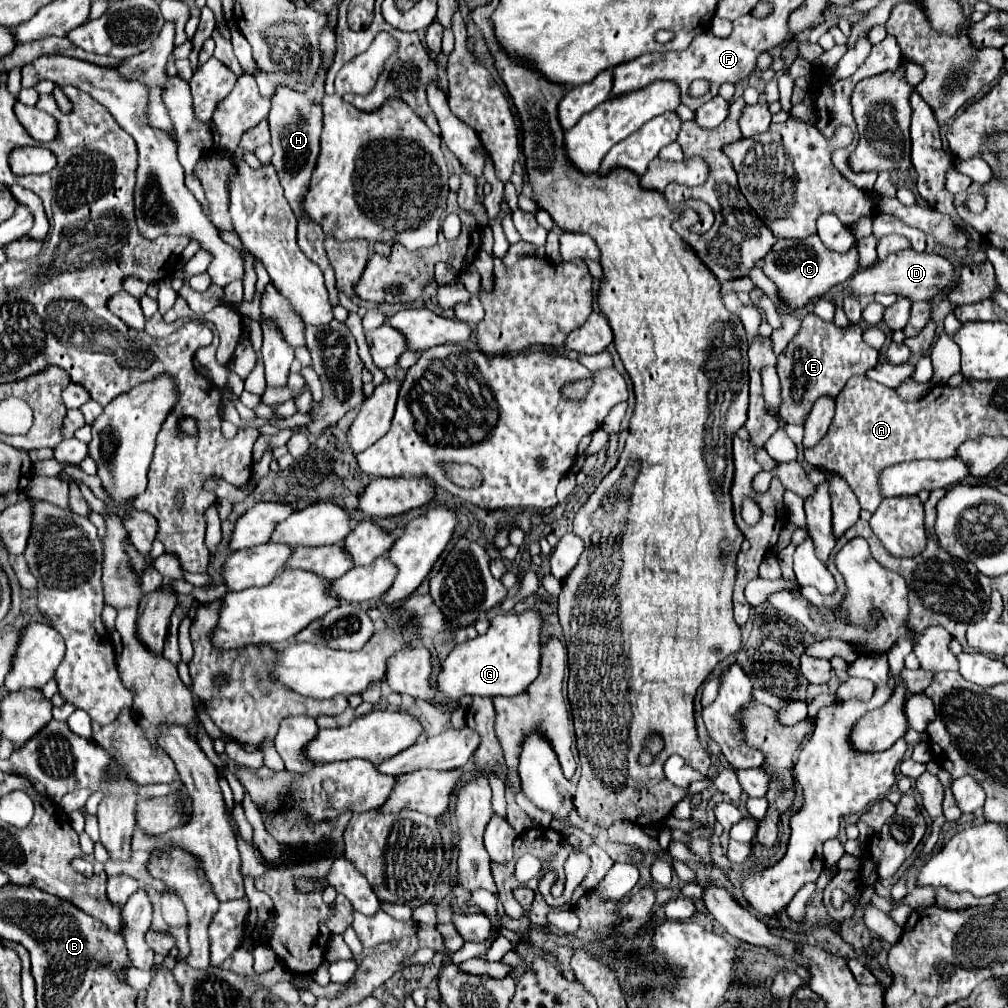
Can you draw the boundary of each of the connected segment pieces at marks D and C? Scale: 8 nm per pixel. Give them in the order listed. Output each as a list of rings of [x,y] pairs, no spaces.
[[[899,251],[883,261],[877,261],[867,269],[861,269],[849,281],[849,291],[859,299],[867,299],[875,293],[895,293],[897,297],[909,297],[911,301],[929,301],[941,295],[953,283],[955,283],[955,269],[951,261],[947,261],[945,257],[939,257],[935,253]]]
[[[811,235],[803,241],[779,239],[773,251],[763,259],[765,275],[779,287],[781,301],[787,301],[791,309],[797,309],[807,301],[811,301],[813,297],[827,293],[837,283],[845,283],[857,269],[859,269],[857,245],[853,245],[853,249],[847,253],[835,253],[825,249],[825,245],[817,235]]]

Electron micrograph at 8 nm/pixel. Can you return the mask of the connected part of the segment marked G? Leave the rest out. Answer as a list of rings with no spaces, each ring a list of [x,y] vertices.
[[[529,607],[519,615],[495,615],[485,635],[457,643],[447,655],[447,661],[443,661],[441,673],[437,675],[439,691],[451,701],[459,701],[461,695],[513,697],[515,693],[523,693],[523,689],[527,689],[527,685],[539,675],[541,629],[543,617],[535,607]]]

